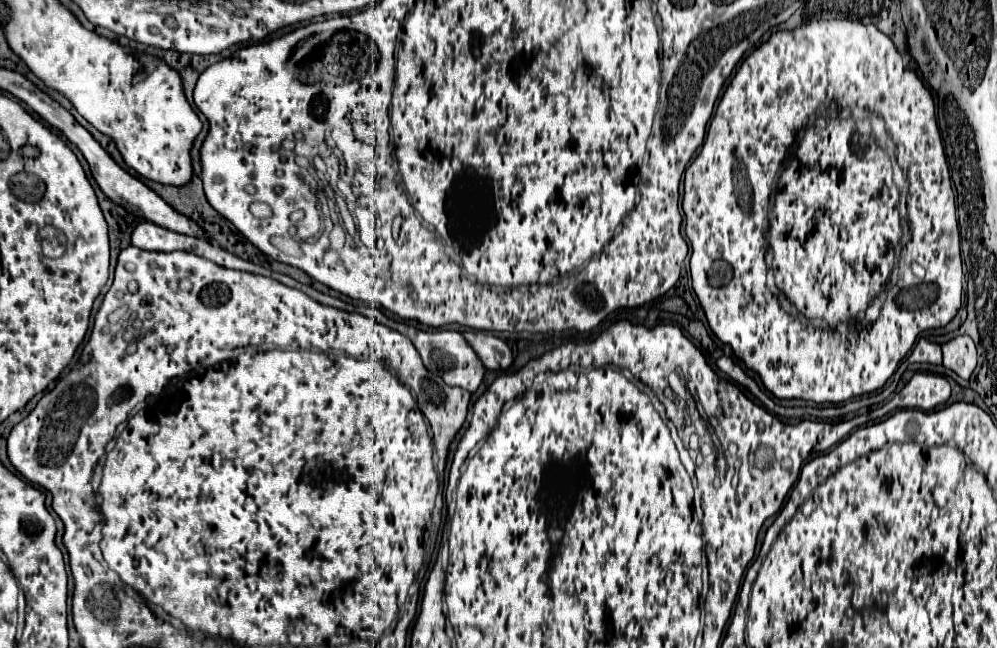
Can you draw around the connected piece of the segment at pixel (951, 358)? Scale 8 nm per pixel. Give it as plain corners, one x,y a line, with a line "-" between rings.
959,335
943,345
943,365
961,379
969,379
977,366
977,347
969,335

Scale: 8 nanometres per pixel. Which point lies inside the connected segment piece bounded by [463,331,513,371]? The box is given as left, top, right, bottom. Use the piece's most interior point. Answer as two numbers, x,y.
494,352

